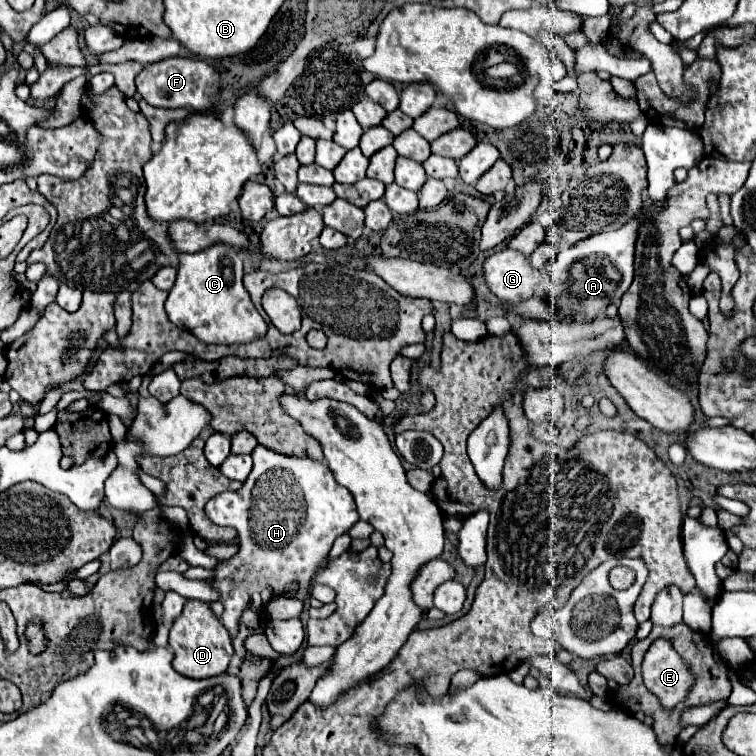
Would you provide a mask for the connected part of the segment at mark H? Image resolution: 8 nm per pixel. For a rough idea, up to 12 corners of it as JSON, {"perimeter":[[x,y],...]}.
{"perimeter":[[258,444],[206,504],[238,530],[210,580],[234,638],[290,582],[306,600],[360,516],[326,464]]}

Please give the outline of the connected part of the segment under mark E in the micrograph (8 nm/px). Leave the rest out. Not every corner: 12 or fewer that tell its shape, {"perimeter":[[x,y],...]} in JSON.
{"perimeter":[[668,638],[642,662],[646,688],[664,710],[686,700],[694,682]]}

